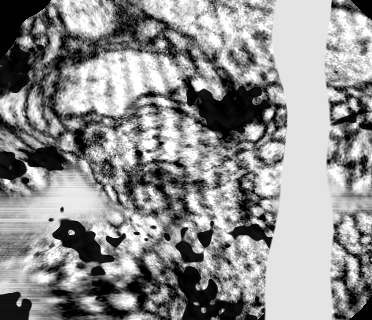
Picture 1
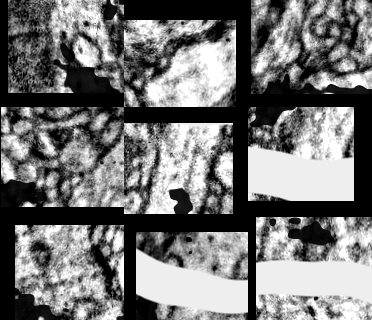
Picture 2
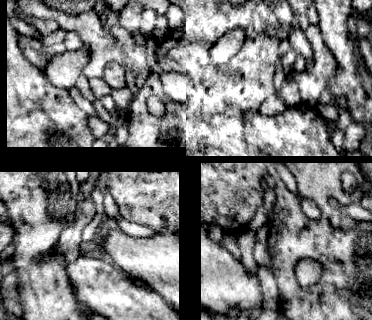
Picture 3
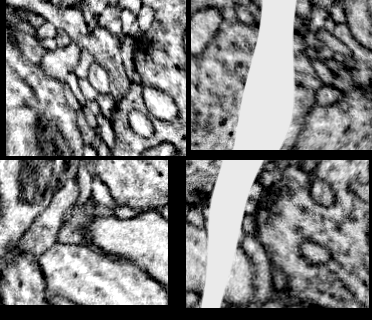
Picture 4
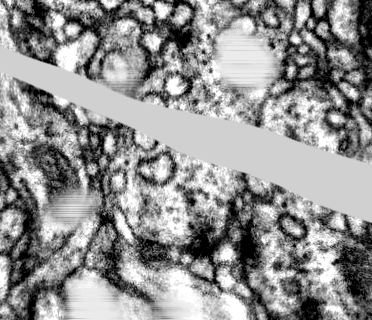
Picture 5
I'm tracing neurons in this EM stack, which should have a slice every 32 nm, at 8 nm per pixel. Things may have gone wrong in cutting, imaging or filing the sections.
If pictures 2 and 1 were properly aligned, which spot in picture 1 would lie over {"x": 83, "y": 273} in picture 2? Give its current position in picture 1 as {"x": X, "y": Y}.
{"x": 227, "y": 208}

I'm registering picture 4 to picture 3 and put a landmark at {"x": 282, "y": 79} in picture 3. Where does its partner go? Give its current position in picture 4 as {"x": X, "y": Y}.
{"x": 325, "y": 71}

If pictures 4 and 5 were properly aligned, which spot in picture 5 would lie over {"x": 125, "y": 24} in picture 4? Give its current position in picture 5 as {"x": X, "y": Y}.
{"x": 157, "y": 16}

